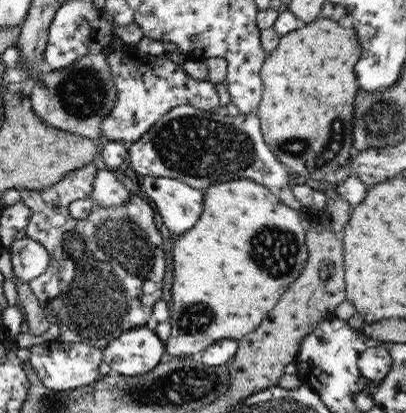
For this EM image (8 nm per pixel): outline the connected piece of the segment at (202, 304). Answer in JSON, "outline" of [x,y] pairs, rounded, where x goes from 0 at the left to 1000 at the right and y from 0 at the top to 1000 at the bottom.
{"outline":[[[616,433],[512,450],[485,542],[424,593],[429,695],[414,864],[488,864],[537,823],[586,823],[631,799],[749,651],[759,622],[749,584],[749,533],[700,496],[677,462]]]}

